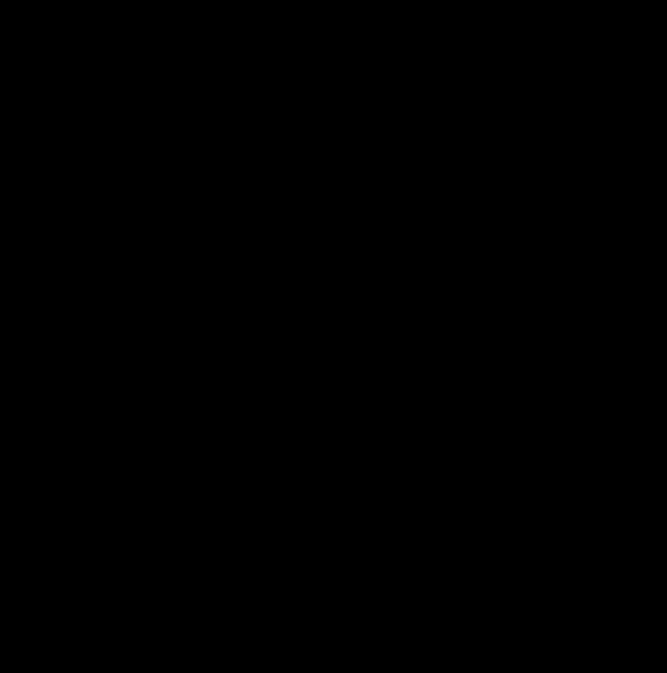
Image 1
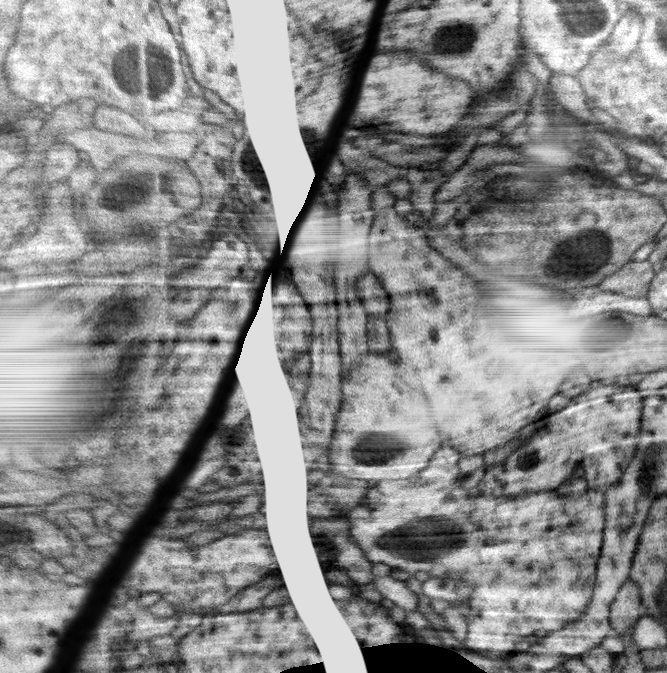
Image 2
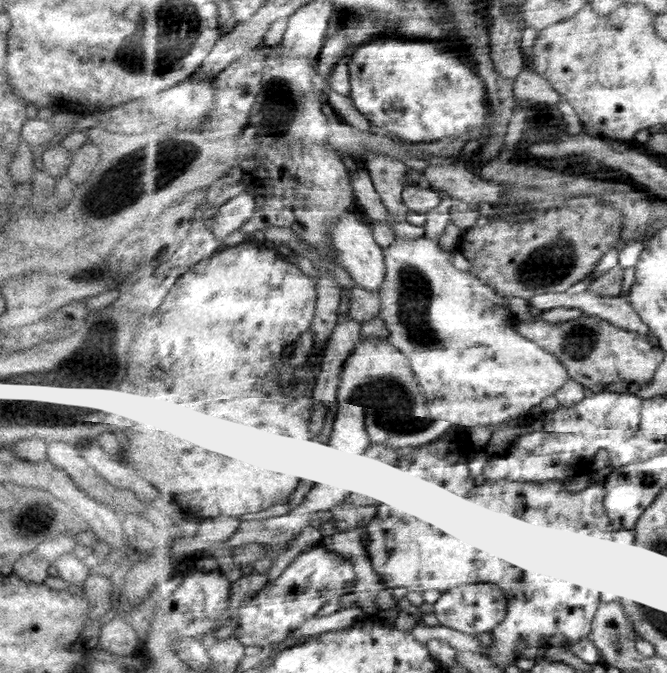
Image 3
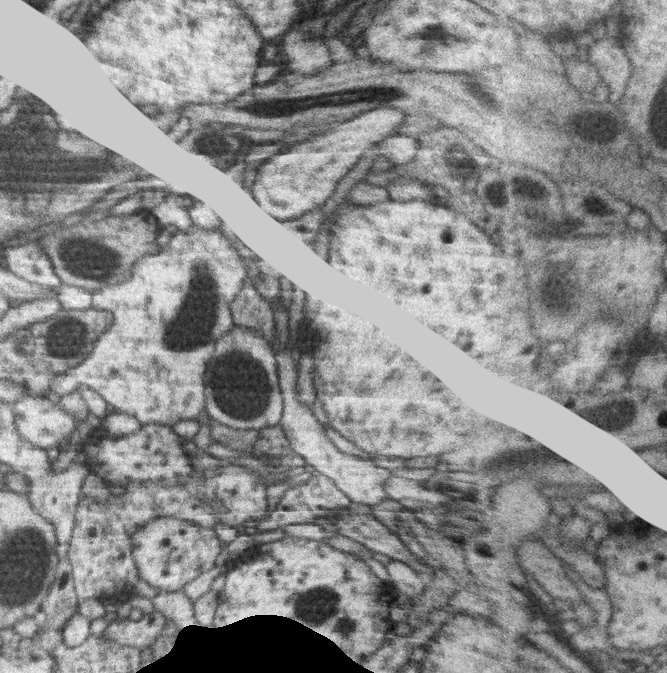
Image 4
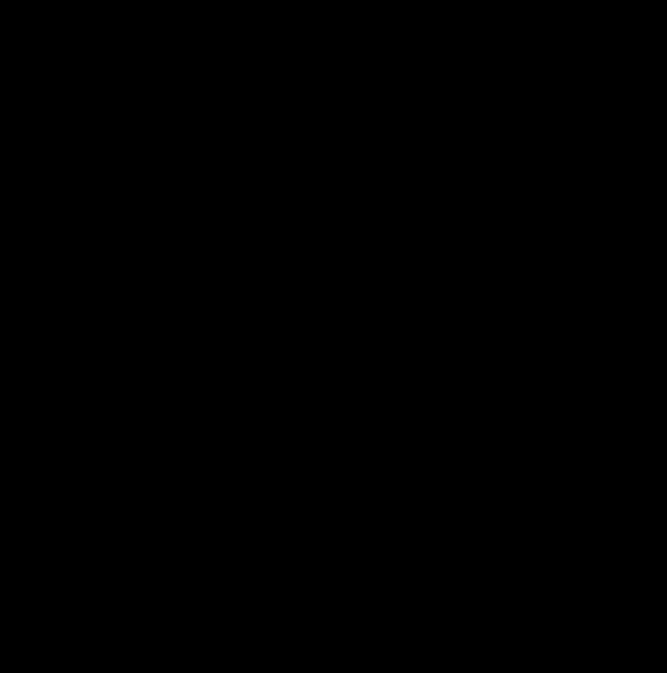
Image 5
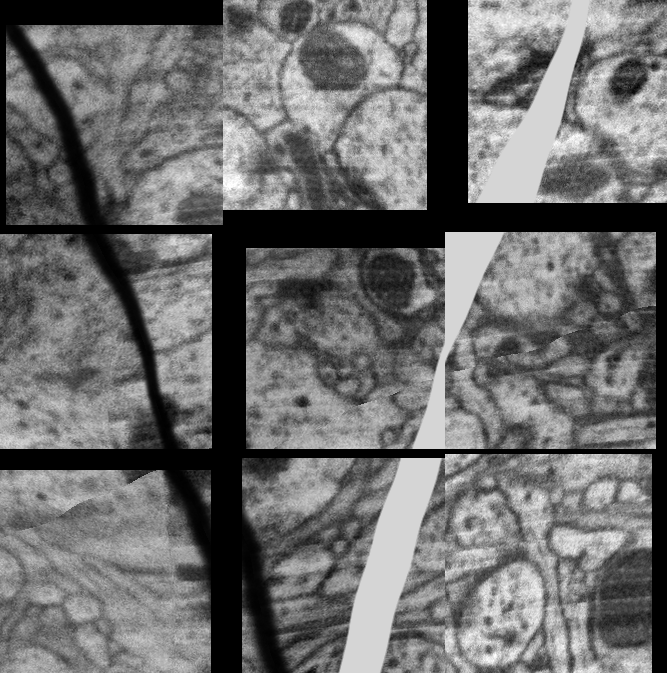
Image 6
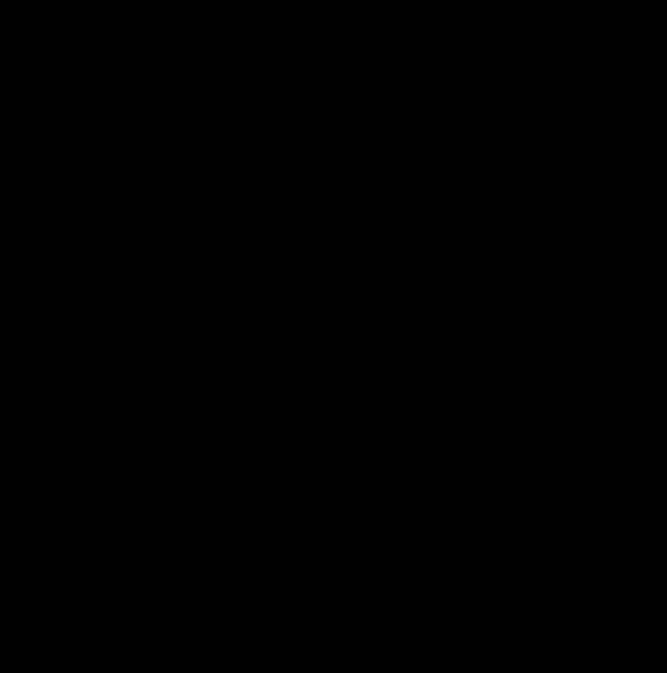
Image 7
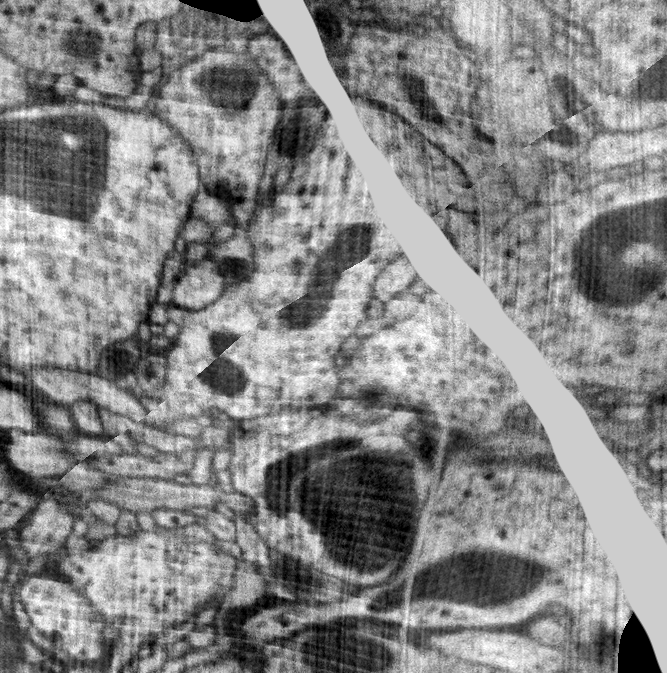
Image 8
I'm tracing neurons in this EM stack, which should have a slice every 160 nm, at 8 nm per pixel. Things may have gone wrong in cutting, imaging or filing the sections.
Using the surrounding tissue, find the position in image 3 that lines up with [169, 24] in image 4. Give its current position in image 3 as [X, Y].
[443, 73]

